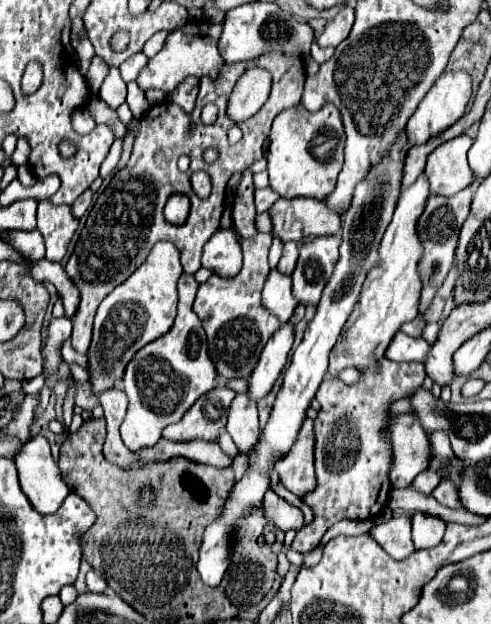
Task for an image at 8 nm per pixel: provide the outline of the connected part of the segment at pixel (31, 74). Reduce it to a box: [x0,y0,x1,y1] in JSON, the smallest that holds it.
[22,63,42,95]

